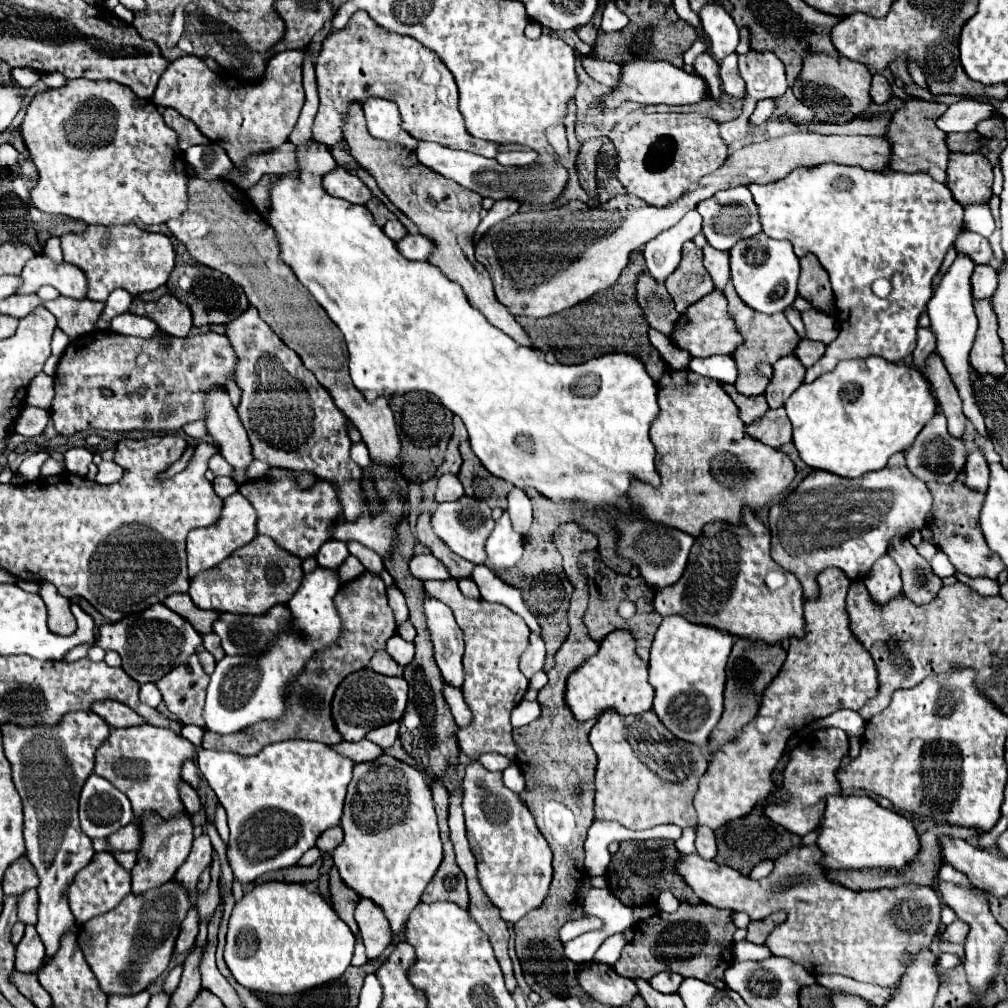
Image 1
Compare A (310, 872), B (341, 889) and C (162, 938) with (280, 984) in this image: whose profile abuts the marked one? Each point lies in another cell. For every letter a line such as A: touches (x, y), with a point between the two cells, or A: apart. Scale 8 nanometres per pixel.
A: touches (293, 881)
B: touches (342, 920)
C: apart

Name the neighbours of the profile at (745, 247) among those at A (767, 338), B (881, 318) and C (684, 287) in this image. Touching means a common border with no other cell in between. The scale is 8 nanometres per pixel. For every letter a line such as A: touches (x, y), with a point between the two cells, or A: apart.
A: touches (749, 305)
B: touches (782, 239)
C: apart

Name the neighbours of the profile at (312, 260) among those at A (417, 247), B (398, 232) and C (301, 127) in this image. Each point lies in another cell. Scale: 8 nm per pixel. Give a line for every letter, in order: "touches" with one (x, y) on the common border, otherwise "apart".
A: touches (405, 256)
B: touches (387, 235)
C: touches (305, 142)

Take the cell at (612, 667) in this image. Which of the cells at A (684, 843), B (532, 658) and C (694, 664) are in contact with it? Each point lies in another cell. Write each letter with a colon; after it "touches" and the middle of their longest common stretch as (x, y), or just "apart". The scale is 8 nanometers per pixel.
A: apart
B: apart
C: touches (651, 685)

